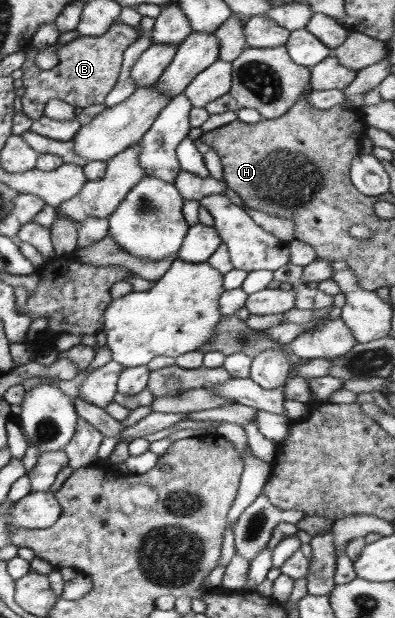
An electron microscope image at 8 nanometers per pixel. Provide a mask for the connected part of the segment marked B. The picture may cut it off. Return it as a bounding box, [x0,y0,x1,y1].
[19,21,142,121]

